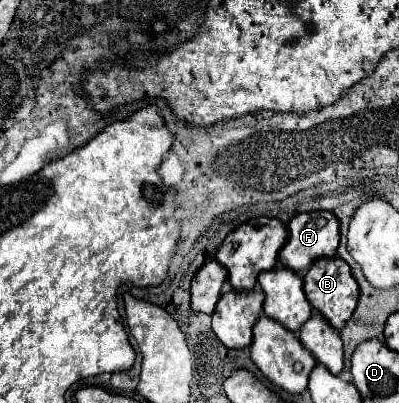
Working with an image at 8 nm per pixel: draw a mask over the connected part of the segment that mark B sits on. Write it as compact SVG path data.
M334 256L334 258L318 258L304 276L304 292L312 304L314 310L318 310L336 330L342 330L344 322L352 316L356 304L358 304L358 288L356 280L350 274L350 266Z

